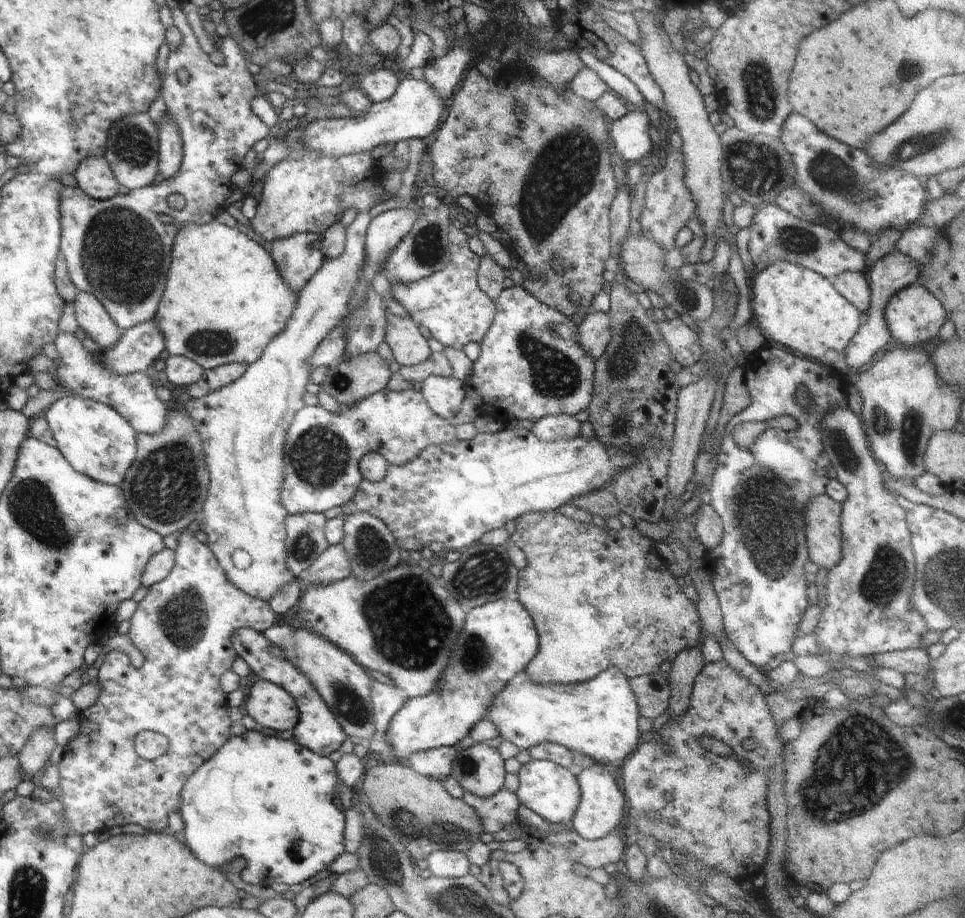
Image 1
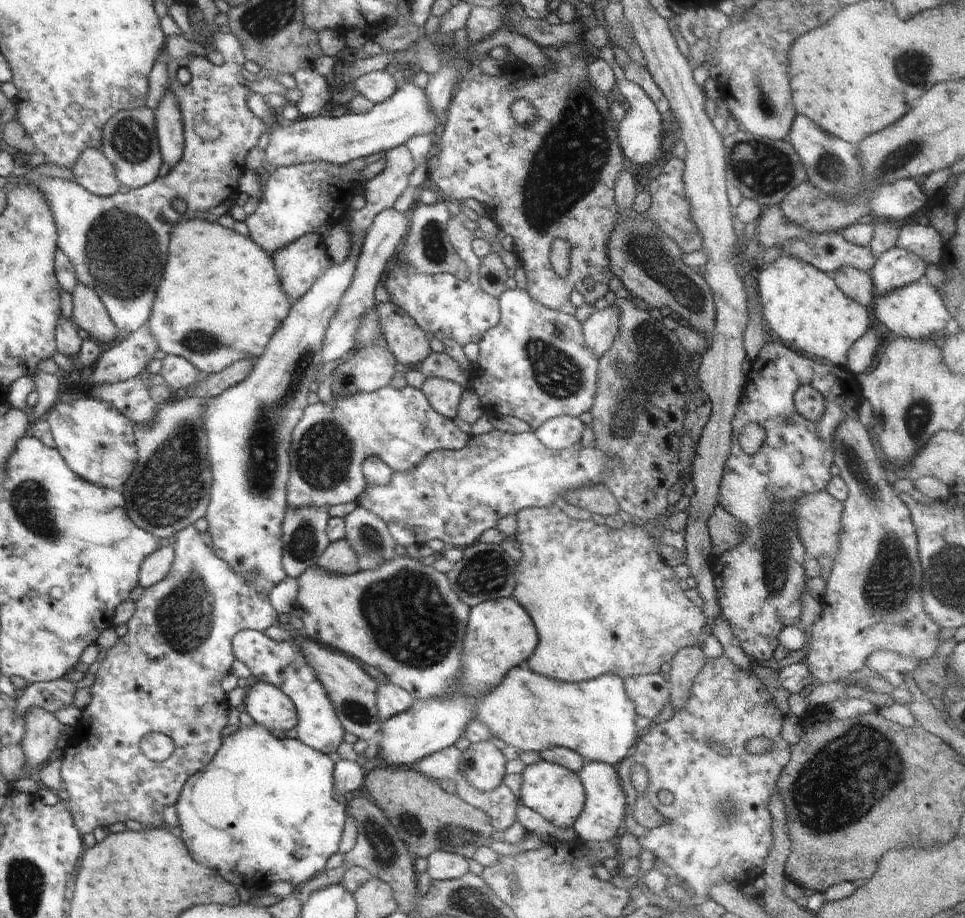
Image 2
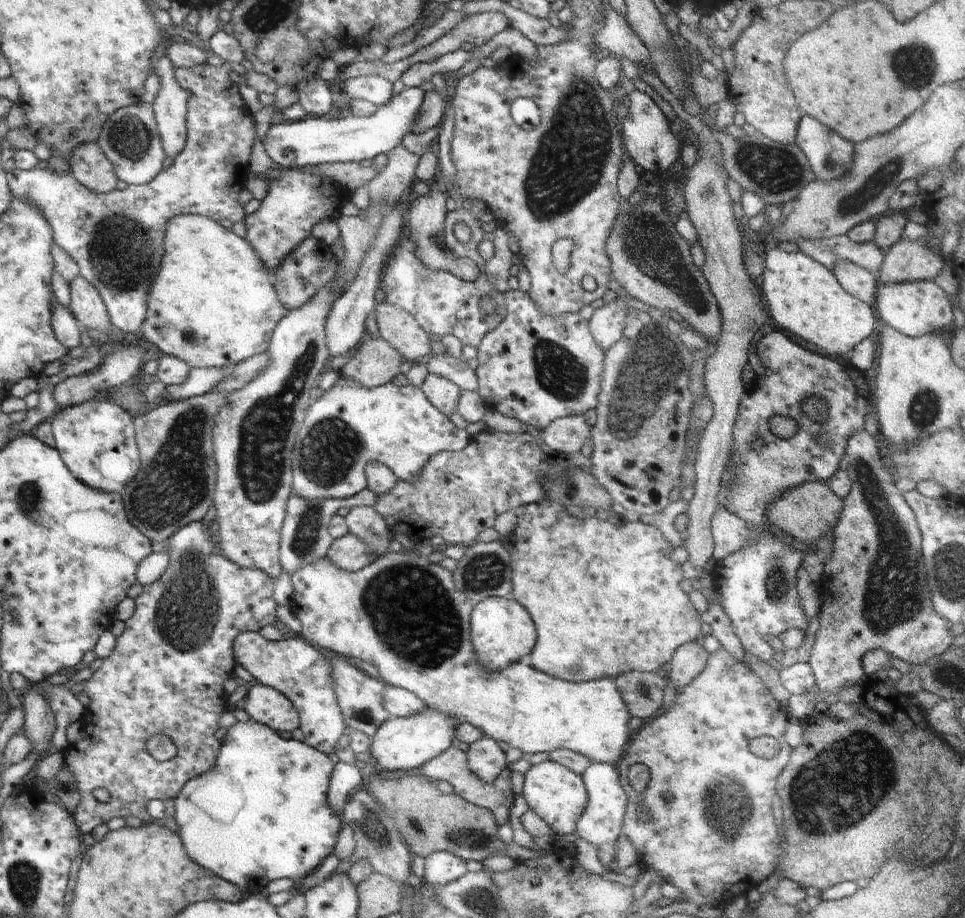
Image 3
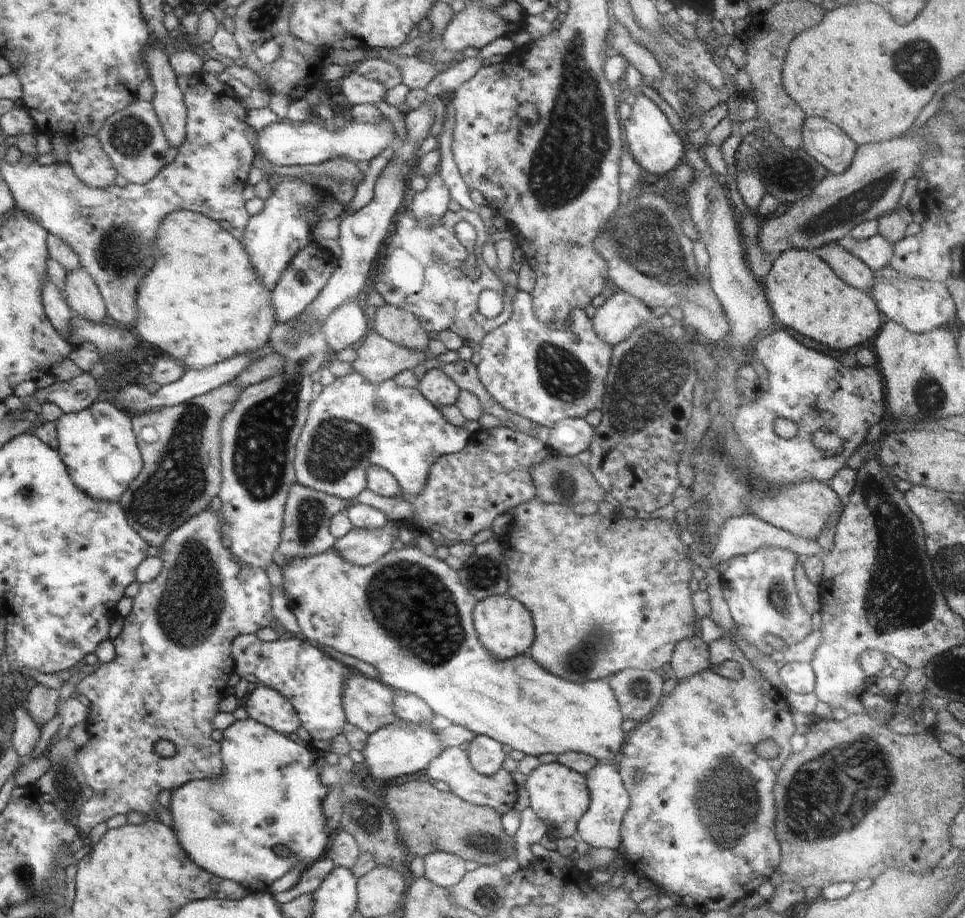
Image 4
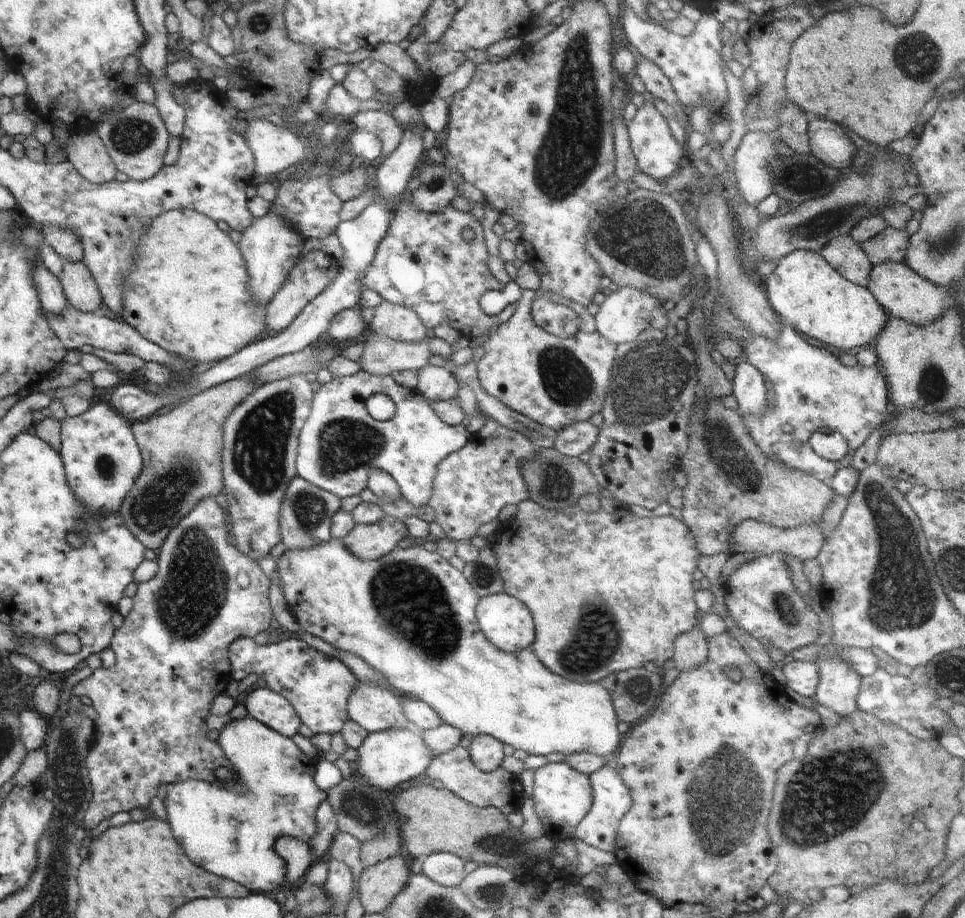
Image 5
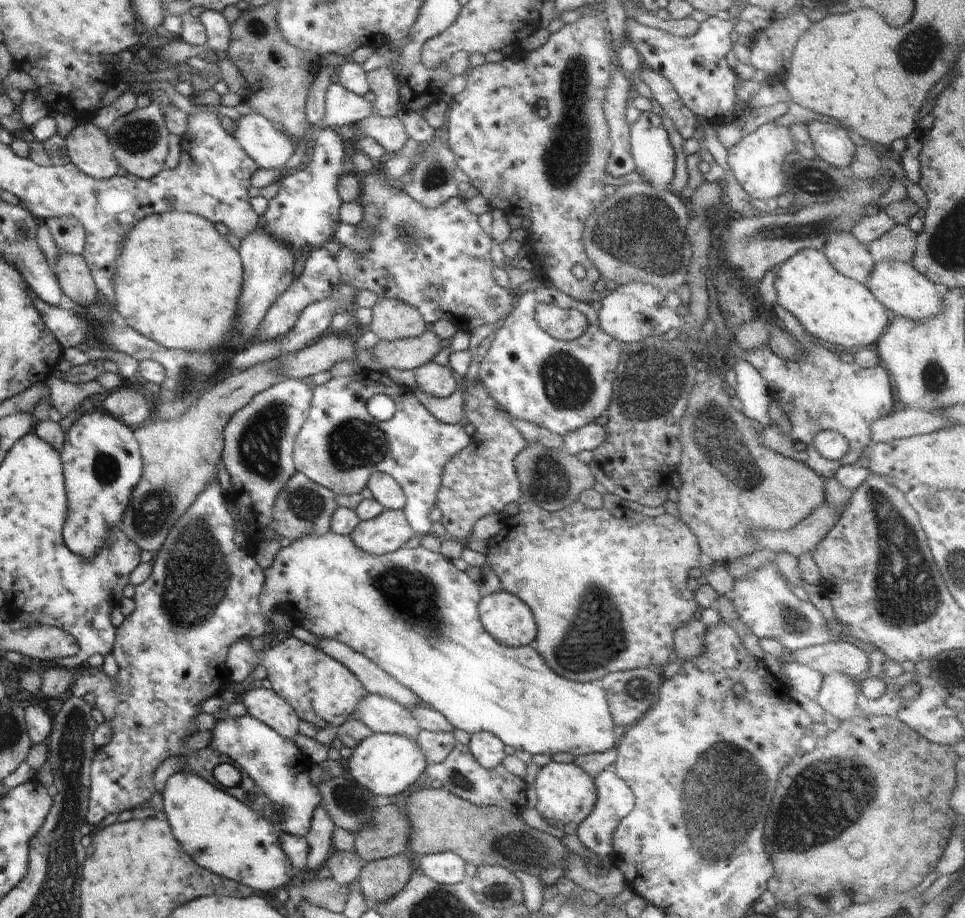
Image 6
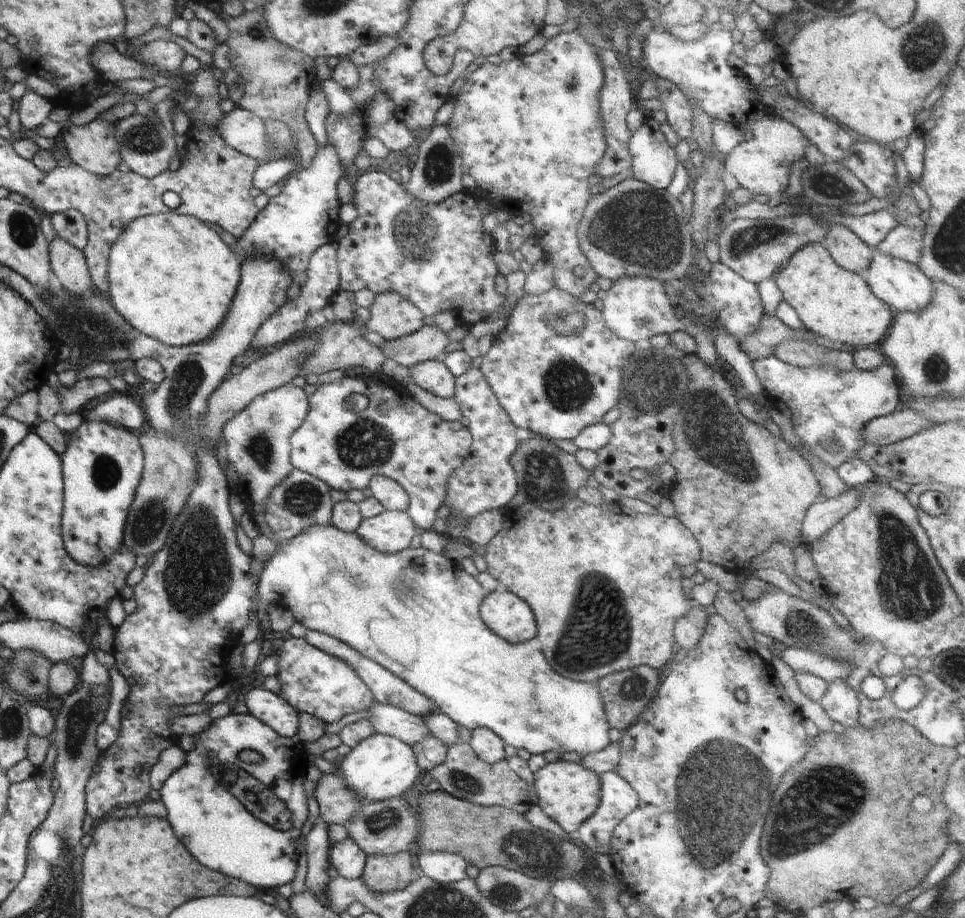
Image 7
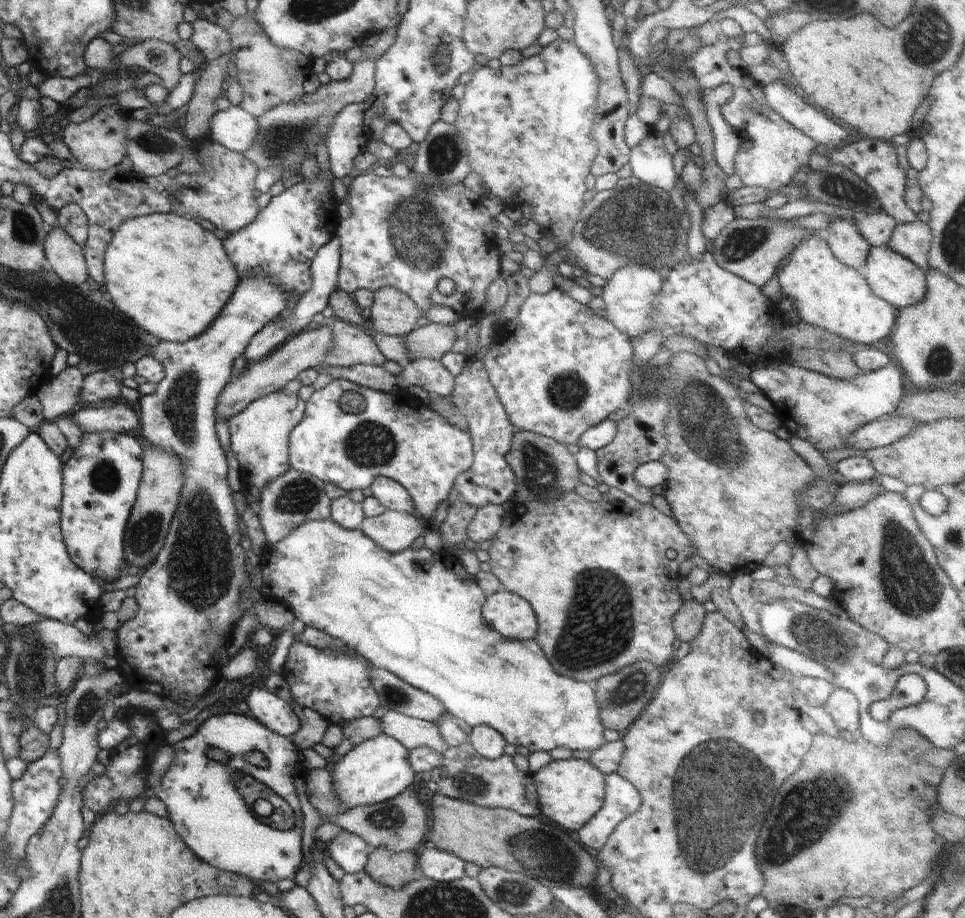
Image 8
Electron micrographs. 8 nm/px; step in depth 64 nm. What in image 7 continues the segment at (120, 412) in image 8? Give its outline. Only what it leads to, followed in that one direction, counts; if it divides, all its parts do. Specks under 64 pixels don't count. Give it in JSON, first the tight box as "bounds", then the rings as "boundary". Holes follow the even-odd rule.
{"bounds":[82,393,146,433],"boundary":[[[113,393],[94,409],[82,411],[82,415],[88,422],[106,422],[133,433],[139,433],[146,425],[141,402],[135,401],[130,394]]]}

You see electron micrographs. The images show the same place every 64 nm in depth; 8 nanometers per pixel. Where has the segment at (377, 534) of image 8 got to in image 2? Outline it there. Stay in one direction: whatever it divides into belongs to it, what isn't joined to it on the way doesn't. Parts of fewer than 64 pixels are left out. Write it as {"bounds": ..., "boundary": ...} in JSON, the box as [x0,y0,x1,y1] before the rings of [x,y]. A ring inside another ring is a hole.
{"bounds":[316,538,358,574],"boundary":[[[344,538],[331,542],[316,560],[316,566],[330,574],[354,574],[358,572],[358,558],[348,540]]]}

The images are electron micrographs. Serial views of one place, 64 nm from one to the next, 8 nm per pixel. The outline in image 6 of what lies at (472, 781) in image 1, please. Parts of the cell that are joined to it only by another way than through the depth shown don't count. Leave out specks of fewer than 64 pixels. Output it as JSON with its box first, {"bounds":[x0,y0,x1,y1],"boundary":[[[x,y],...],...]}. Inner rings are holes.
{"bounds":[469,732,507,770],"boundary":[[[476,732],[472,734],[469,742],[472,756],[478,760],[486,770],[492,770],[504,760],[507,755],[504,753],[505,744],[490,732]]]}

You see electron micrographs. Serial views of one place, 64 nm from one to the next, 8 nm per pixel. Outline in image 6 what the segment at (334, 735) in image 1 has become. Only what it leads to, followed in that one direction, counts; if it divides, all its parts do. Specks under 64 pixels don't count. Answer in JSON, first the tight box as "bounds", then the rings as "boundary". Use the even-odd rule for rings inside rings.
{"bounds":[227,637,368,728],"boundary":[[[289,637],[269,643],[262,651],[254,652],[250,642],[238,639],[227,652],[230,679],[234,683],[248,678],[256,666],[264,666],[272,690],[283,697],[296,711],[301,720],[314,728],[336,728],[349,719],[356,704],[368,694],[355,674],[341,662],[328,656],[320,647]]]}

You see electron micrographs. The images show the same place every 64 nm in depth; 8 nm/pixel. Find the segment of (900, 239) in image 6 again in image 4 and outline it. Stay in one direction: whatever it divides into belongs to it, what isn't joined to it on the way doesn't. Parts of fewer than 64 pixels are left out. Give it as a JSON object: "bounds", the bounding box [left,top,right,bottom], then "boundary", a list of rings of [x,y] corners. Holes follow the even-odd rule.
{"bounds":[832,233,893,273],"boundary":[[[878,233],[869,240],[853,240],[846,236],[832,242],[837,242],[838,247],[859,259],[872,273],[885,268],[893,254],[893,245],[882,239]]]}

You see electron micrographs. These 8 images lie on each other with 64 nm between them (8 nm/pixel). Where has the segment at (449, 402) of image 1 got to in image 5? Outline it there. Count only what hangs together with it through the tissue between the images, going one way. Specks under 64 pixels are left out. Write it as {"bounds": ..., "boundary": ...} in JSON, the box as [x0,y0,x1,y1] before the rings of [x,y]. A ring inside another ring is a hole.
{"bounds":[418,364,459,403],"boundary":[[[428,364],[418,372],[419,391],[430,403],[454,399],[459,395],[459,383],[455,380],[450,369],[439,368]]]}

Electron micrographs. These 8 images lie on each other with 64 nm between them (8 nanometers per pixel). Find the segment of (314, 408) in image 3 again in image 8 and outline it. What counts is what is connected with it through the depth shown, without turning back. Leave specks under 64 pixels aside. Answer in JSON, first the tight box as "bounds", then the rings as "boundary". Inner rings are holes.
{"bounds":[289,380,472,523],"boundary":[[[333,380],[324,388],[315,390],[305,403],[304,418],[289,434],[290,466],[298,472],[311,474],[322,482],[336,484],[347,493],[370,487],[376,477],[395,480],[410,494],[414,502],[414,514],[431,523],[438,506],[448,498],[456,476],[472,466],[471,434],[450,424],[444,416],[424,405],[407,390],[382,392],[349,380]]]}

